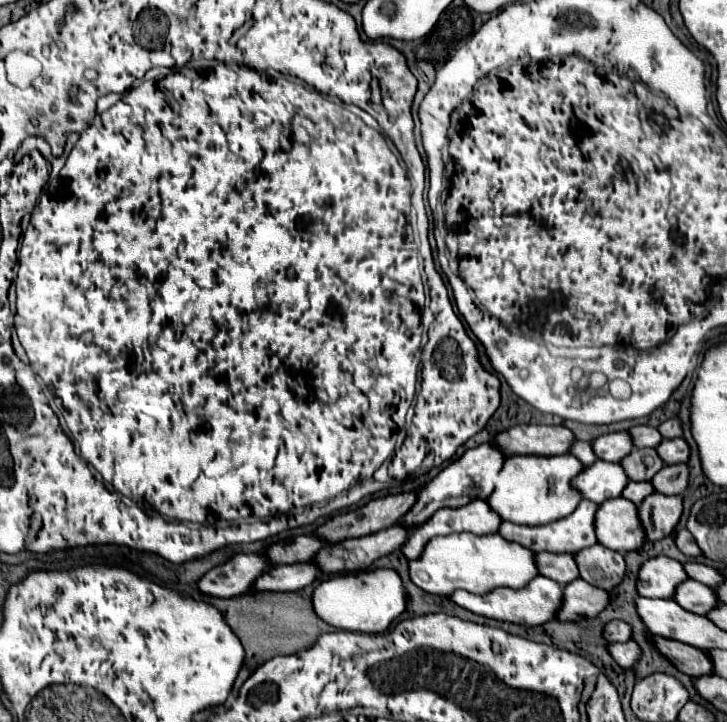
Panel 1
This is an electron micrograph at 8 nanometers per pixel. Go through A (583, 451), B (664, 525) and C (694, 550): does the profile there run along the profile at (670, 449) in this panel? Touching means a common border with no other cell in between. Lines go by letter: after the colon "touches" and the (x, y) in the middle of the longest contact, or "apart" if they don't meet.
A: apart
B: apart
C: apart

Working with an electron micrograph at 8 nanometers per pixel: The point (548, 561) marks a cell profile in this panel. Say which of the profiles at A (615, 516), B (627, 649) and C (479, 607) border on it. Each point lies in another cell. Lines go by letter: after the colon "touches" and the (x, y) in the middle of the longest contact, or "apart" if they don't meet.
A: apart
B: apart
C: touches (553, 579)

